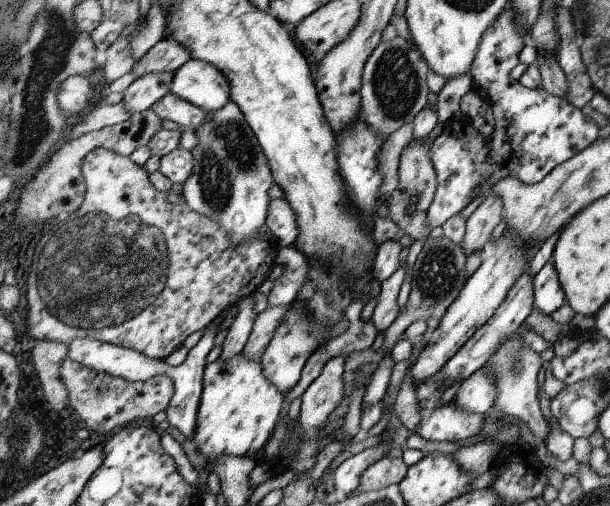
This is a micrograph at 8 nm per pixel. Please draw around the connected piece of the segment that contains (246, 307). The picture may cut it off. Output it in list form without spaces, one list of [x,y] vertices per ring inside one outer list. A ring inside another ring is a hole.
[[[254,294],[244,298],[238,303],[239,310],[237,316],[230,329],[228,329],[228,334],[221,346],[221,356],[218,359],[229,360],[240,354],[244,349],[256,317],[254,315],[253,296]]]

